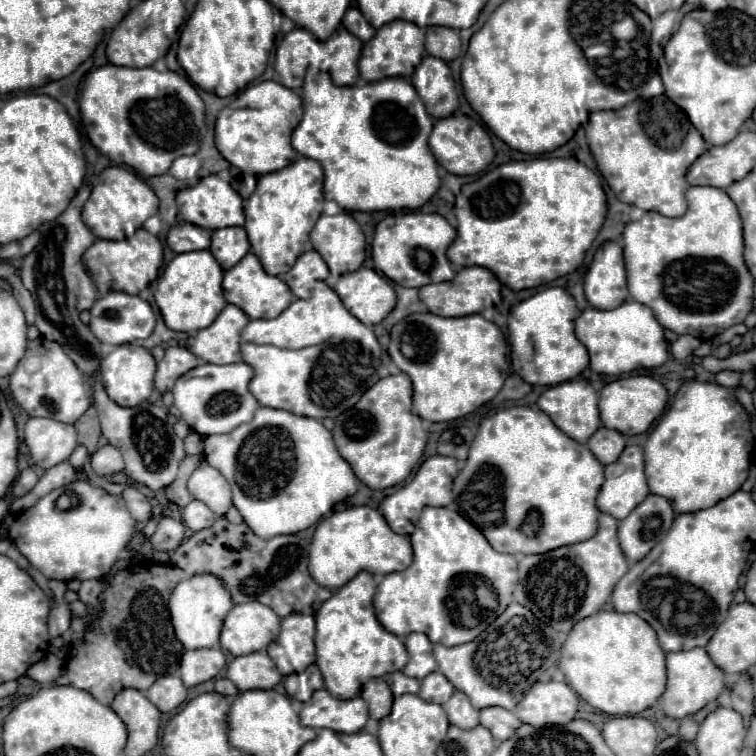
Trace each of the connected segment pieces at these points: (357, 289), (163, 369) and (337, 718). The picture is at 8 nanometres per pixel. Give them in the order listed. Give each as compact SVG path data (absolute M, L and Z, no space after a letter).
M365 267L339 277L335 291L343 305L365 325L381 323L397 305L389 279Z
M167 347L165 357L157 363L157 373L155 373L155 387L161 393L167 393L173 389L175 381L185 375L189 369L197 367L201 359L197 359L189 349L185 347Z
M319 689L313 693L311 701L305 703L305 707L301 709L301 723L307 725L307 727L313 727L313 729L333 729L337 733L359 733L365 723L369 719L369 713L367 713L367 705L365 701L361 701L361 697L353 697L353 699L335 699L331 697L325 689Z

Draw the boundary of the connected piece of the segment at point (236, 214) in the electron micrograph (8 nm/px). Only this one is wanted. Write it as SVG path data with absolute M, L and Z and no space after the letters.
M207 175L203 177L197 185L185 187L183 191L177 193L177 207L179 213L185 221L193 225L201 225L203 229L223 229L223 227L233 227L233 225L243 225L245 213L243 213L243 201L237 191L217 175Z

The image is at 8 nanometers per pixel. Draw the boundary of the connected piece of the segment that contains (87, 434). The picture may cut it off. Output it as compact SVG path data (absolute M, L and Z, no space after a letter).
M89 407L89 411L75 423L75 429L79 435L79 443L85 445L91 453L95 453L101 429L99 429L99 419L97 419L97 413L93 407Z

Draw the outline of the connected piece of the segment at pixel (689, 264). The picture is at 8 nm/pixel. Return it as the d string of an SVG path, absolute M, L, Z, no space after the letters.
M689 187L687 189L689 209L683 217L669 219L661 213L647 211L639 221L631 221L623 231L623 251L627 269L627 287L633 301L641 301L653 309L653 315L665 329L677 335L693 335L697 339L711 339L723 329L743 323L747 313L753 309L753 283L749 269L743 261L743 235L741 217L733 201L723 189Z

